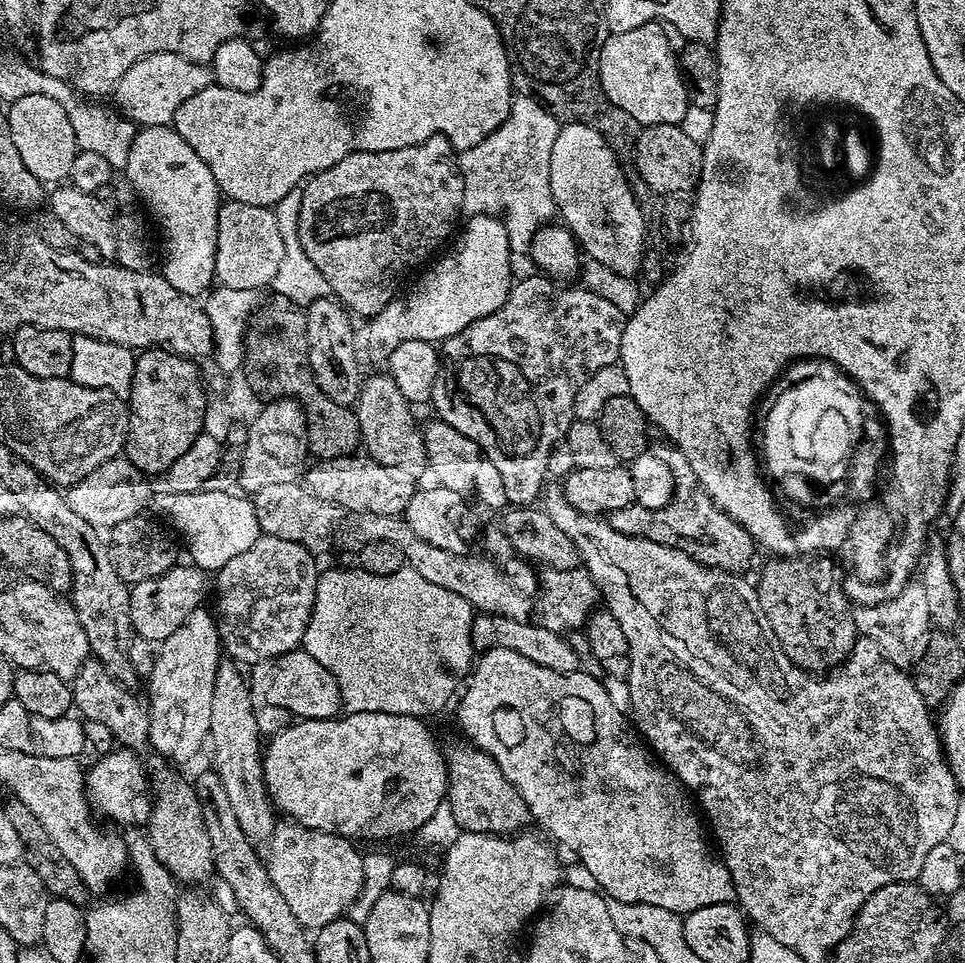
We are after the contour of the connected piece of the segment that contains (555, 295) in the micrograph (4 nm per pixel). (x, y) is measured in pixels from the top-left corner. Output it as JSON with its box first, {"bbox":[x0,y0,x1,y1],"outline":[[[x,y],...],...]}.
{"bbox":[430,274,626,506],"outline":[[[544,274],[535,275],[528,276],[525,280],[517,279],[509,288],[504,304],[498,310],[494,310],[494,314],[486,314],[486,318],[478,318],[478,322],[466,326],[466,330],[443,340],[438,348],[442,378],[437,379],[430,401],[431,407],[436,407],[435,415],[439,419],[454,426],[454,430],[458,430],[458,434],[466,434],[466,438],[474,441],[484,451],[486,458],[490,458],[490,462],[494,462],[498,474],[502,474],[502,483],[506,486],[506,498],[509,505],[512,506],[532,506],[537,503],[546,484],[550,454],[556,445],[567,437],[568,428],[572,425],[574,398],[578,394],[582,382],[586,382],[586,378],[591,372],[597,372],[602,370],[602,366],[610,366],[619,361],[620,343],[626,319],[625,313],[620,312],[618,306],[614,306],[614,302],[606,302],[606,298],[594,294],[589,288],[583,286],[568,288],[572,286],[561,286],[557,281]]]}

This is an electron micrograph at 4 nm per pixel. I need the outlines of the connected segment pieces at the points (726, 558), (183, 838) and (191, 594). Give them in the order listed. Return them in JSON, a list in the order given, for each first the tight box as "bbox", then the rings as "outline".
[{"bbox":[606,438,758,573],"outline":[[[656,438],[651,441],[650,451],[674,474],[674,494],[665,508],[650,510],[639,504],[631,504],[622,510],[607,513],[606,519],[618,534],[637,536],[650,542],[658,542],[662,546],[670,546],[674,550],[682,550],[694,562],[717,568],[723,572],[747,573],[752,564],[752,555],[758,552],[751,534],[734,522],[712,499],[702,490],[694,470],[690,470],[690,462],[686,462],[686,454],[678,450],[667,438]]]},{"bbox":[146,780,216,886],"outline":[[[164,780],[160,784],[160,804],[153,807],[146,821],[148,840],[154,859],[181,885],[204,886],[216,872],[216,858],[212,853],[210,830],[205,807],[196,789],[184,780]]]},{"bbox":[131,564,207,642],"outline":[[[178,564],[166,574],[157,579],[147,579],[146,582],[138,583],[131,587],[132,594],[132,626],[133,631],[147,640],[162,642],[184,624],[186,618],[195,612],[204,602],[206,594],[207,575],[192,564]]]}]

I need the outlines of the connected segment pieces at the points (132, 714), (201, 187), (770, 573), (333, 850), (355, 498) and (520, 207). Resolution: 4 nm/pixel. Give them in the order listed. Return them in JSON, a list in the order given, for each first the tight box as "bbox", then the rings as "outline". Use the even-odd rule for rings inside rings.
[{"bbox":[70,658,149,750],"outline":[[[95,658],[88,659],[82,666],[82,670],[78,670],[78,674],[70,683],[72,685],[72,702],[75,711],[85,721],[93,720],[94,722],[102,722],[106,726],[110,726],[115,739],[121,745],[133,750],[139,749],[139,744],[143,741],[145,743],[149,739],[149,709],[145,705],[143,708],[132,697],[133,689],[121,684],[100,660]]]},{"bbox":[122,124,222,298],"outline":[[[167,124],[144,126],[139,129],[130,146],[130,156],[122,170],[128,175],[132,188],[144,199],[144,204],[156,215],[160,228],[164,231],[164,268],[162,274],[174,290],[184,296],[200,298],[216,280],[216,239],[218,238],[218,210],[222,203],[222,193],[206,166],[185,140],[176,133],[175,127]]]},{"bbox":[754,558,858,674],"outline":[[[824,558],[769,559],[760,581],[754,584],[762,614],[766,614],[786,658],[813,674],[824,674],[843,664],[858,639],[849,593],[840,589],[831,562],[820,559]]]},{"bbox":[266,822,364,929],"outline":[[[295,822],[277,823],[266,848],[268,877],[274,882],[278,894],[286,898],[290,910],[294,910],[294,918],[298,918],[298,922],[302,922],[305,929],[325,928],[330,922],[341,919],[360,899],[360,893],[364,891],[364,856],[356,848],[359,847],[344,836],[319,832],[313,828],[303,828]]]},{"bbox":[306,454,414,517],"outline":[[[353,454],[313,463],[307,469],[307,476],[306,487],[318,498],[336,504],[339,508],[368,516],[399,517],[414,491],[413,485],[408,485],[411,483],[407,479],[401,478],[392,469],[382,466],[367,454]]]},{"bbox":[458,95,561,258],"outline":[[[517,95],[511,101],[504,121],[472,148],[463,149],[459,153],[458,175],[464,185],[461,209],[468,214],[494,216],[500,220],[508,235],[513,257],[520,258],[523,252],[525,255],[529,251],[533,232],[547,221],[544,219],[548,215],[553,215],[552,193],[548,191],[548,155],[561,127],[561,121],[555,120],[538,101],[531,96]]]}]

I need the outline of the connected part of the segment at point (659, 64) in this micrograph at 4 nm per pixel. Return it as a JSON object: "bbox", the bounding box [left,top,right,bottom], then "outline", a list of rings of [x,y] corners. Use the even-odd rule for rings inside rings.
{"bbox":[598,26,690,126],"outline":[[[645,26],[638,29],[626,30],[625,32],[617,31],[614,36],[610,37],[608,41],[600,48],[600,80],[598,76],[598,87],[601,92],[604,93],[604,97],[607,98],[610,103],[617,108],[620,112],[623,112],[628,117],[629,121],[635,122],[637,125],[647,126],[650,124],[680,124],[683,121],[684,111],[689,111],[690,105],[688,103],[687,92],[684,89],[684,77],[681,76],[680,64],[676,56],[672,53],[672,48],[668,45],[668,40],[659,32],[659,27]]]}

